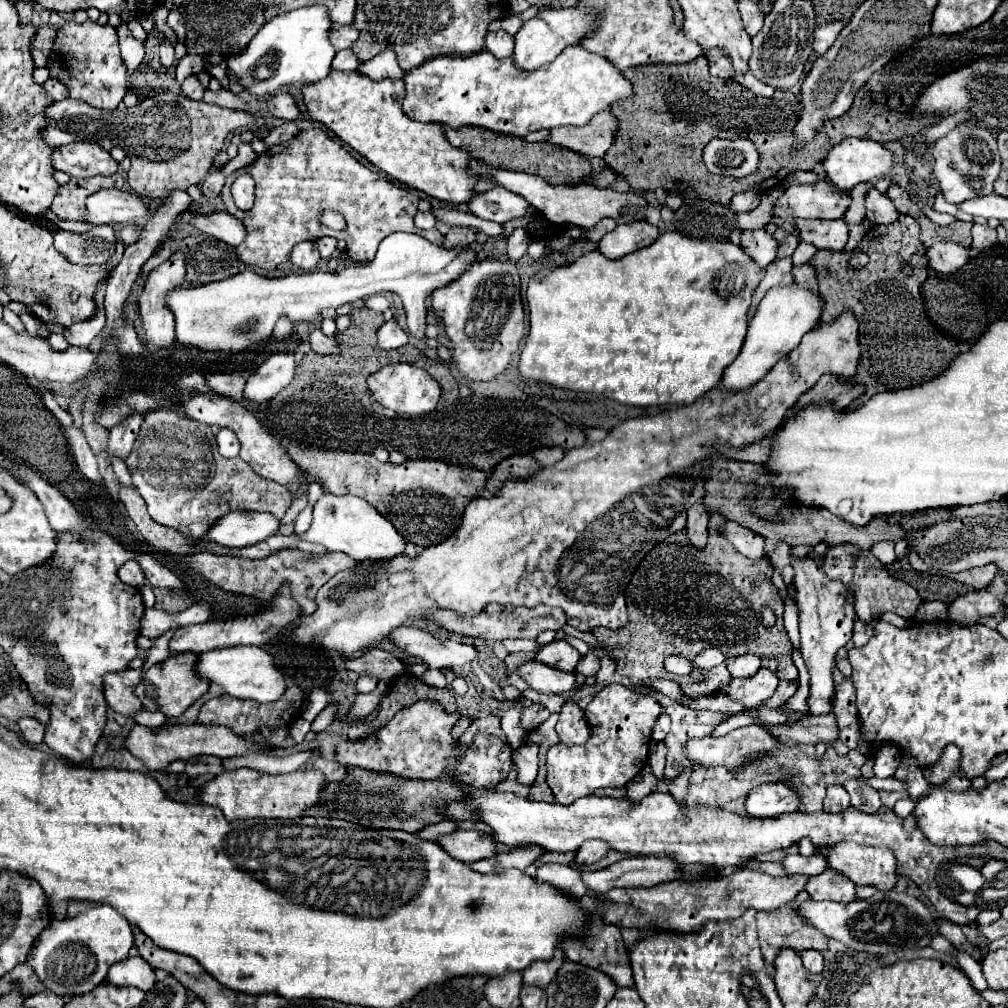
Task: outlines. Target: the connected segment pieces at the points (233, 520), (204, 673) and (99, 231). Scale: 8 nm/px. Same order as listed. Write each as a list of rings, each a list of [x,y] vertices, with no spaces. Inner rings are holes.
[[[231,512],[223,516],[215,528],[211,528],[211,534],[207,534],[207,538],[223,546],[243,548],[259,544],[277,534],[279,524],[281,520],[269,512]]]
[[[239,646],[239,648],[221,648],[207,650],[199,654],[195,674],[209,684],[217,684],[225,694],[241,700],[257,700],[257,702],[275,702],[285,692],[283,672],[271,660],[271,654],[263,648],[255,646]]]
[[[97,226],[89,232],[65,232],[65,230],[59,230],[55,234],[55,250],[61,252],[69,262],[73,264],[87,264],[87,266],[93,266],[93,264],[105,264],[113,252],[115,252],[115,232],[111,226]]]

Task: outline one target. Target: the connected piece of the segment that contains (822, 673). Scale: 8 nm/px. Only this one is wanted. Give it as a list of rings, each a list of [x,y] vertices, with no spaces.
[[[791,554],[791,566],[795,570],[795,578],[793,578],[793,584],[797,588],[795,600],[801,608],[801,616],[799,616],[801,654],[803,654],[805,666],[809,670],[807,706],[809,706],[811,716],[833,714],[833,698],[835,698],[833,670],[837,668],[835,656],[837,656],[837,650],[843,648],[851,640],[853,618],[855,618],[855,610],[851,604],[851,592],[841,582],[827,580],[827,576],[823,576],[821,566],[811,556],[797,558]]]

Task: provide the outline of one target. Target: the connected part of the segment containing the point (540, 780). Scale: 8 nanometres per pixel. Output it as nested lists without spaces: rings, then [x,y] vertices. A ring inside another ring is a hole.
[[[541,754],[541,764],[539,764],[539,774],[537,774],[537,780],[535,784],[531,786],[529,790],[529,796],[527,800],[541,800],[541,802],[553,802],[553,792],[551,788],[547,786],[547,774],[545,774],[545,764],[543,764],[543,754]]]

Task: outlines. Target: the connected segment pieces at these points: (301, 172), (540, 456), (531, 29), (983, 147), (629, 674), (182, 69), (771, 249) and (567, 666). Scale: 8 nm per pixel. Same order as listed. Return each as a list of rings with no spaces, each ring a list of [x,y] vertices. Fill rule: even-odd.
[[[303,130],[297,138],[293,138],[291,142],[283,144],[277,150],[271,150],[267,154],[263,154],[261,158],[257,158],[255,162],[251,162],[247,166],[247,172],[253,174],[255,178],[255,206],[249,212],[243,212],[235,206],[233,198],[231,198],[231,184],[233,180],[243,174],[243,170],[233,172],[231,176],[227,176],[227,182],[221,190],[221,198],[223,204],[227,208],[229,214],[233,214],[235,218],[243,220],[247,224],[247,240],[243,244],[237,246],[237,254],[239,258],[249,264],[249,266],[257,266],[263,270],[275,270],[279,264],[287,262],[291,256],[291,250],[295,248],[295,244],[305,242],[305,240],[319,240],[323,236],[335,236],[341,238],[345,234],[345,242],[347,242],[347,250],[349,250],[349,258],[357,264],[367,264],[373,260],[379,242],[391,234],[391,232],[413,232],[419,236],[425,236],[427,240],[435,242],[435,244],[443,244],[443,234],[439,230],[419,230],[413,224],[413,216],[417,214],[417,204],[419,204],[419,196],[413,190],[405,190],[401,186],[397,186],[395,182],[391,182],[389,178],[369,170],[365,164],[361,164],[357,158],[353,158],[347,148],[343,144],[339,144],[337,140],[333,140],[331,136],[327,136],[327,132],[323,130]],[[321,210],[335,210],[339,214],[343,214],[347,226],[343,232],[333,232],[329,228],[323,228],[317,222],[317,216]]]
[[[539,448],[533,458],[541,464],[541,466],[551,466],[551,464],[557,464],[561,458],[563,458],[563,448]]]
[[[545,8],[535,18],[523,22],[521,30],[515,34],[515,50],[513,50],[513,64],[519,70],[537,70],[541,64],[549,64],[559,56],[559,52],[569,44],[579,44],[579,40],[593,28],[593,12],[585,12],[579,8],[563,8],[553,10]]]
[[[961,124],[953,128],[947,136],[935,142],[933,146],[935,166],[939,188],[947,202],[959,204],[975,196],[987,196],[993,192],[993,184],[1001,174],[1001,158],[997,152],[997,140],[989,132],[975,128],[975,124]]]
[[[717,510],[713,512],[711,520],[711,534],[705,548],[695,548],[685,532],[675,532],[667,536],[663,542],[657,542],[655,548],[643,558],[639,568],[633,572],[631,582],[625,590],[627,600],[627,614],[629,624],[617,630],[611,628],[593,628],[591,634],[601,644],[601,650],[617,664],[617,672],[631,680],[635,688],[645,688],[645,682],[651,678],[671,678],[665,670],[663,662],[667,656],[677,654],[693,660],[703,648],[719,648],[725,658],[741,656],[741,654],[755,654],[759,658],[773,658],[777,660],[777,676],[779,680],[797,680],[797,668],[791,660],[791,640],[783,626],[783,614],[775,614],[777,620],[773,626],[763,624],[761,608],[769,606],[769,576],[773,566],[767,556],[751,560],[739,552],[735,552],[727,538],[719,532],[719,526],[727,522]]]
[[[185,54],[185,56],[181,58],[181,62],[177,64],[177,80],[183,82],[183,78],[187,78],[189,74],[199,74],[203,68],[205,68],[203,56]]]
[[[745,230],[741,236],[741,248],[755,262],[755,266],[765,268],[775,260],[777,240],[765,230]]]
[[[555,640],[555,642],[545,644],[537,652],[535,658],[539,662],[543,662],[547,666],[553,666],[553,668],[559,668],[563,672],[573,672],[575,670],[575,664],[581,658],[581,654],[573,646],[569,646],[565,640]]]

